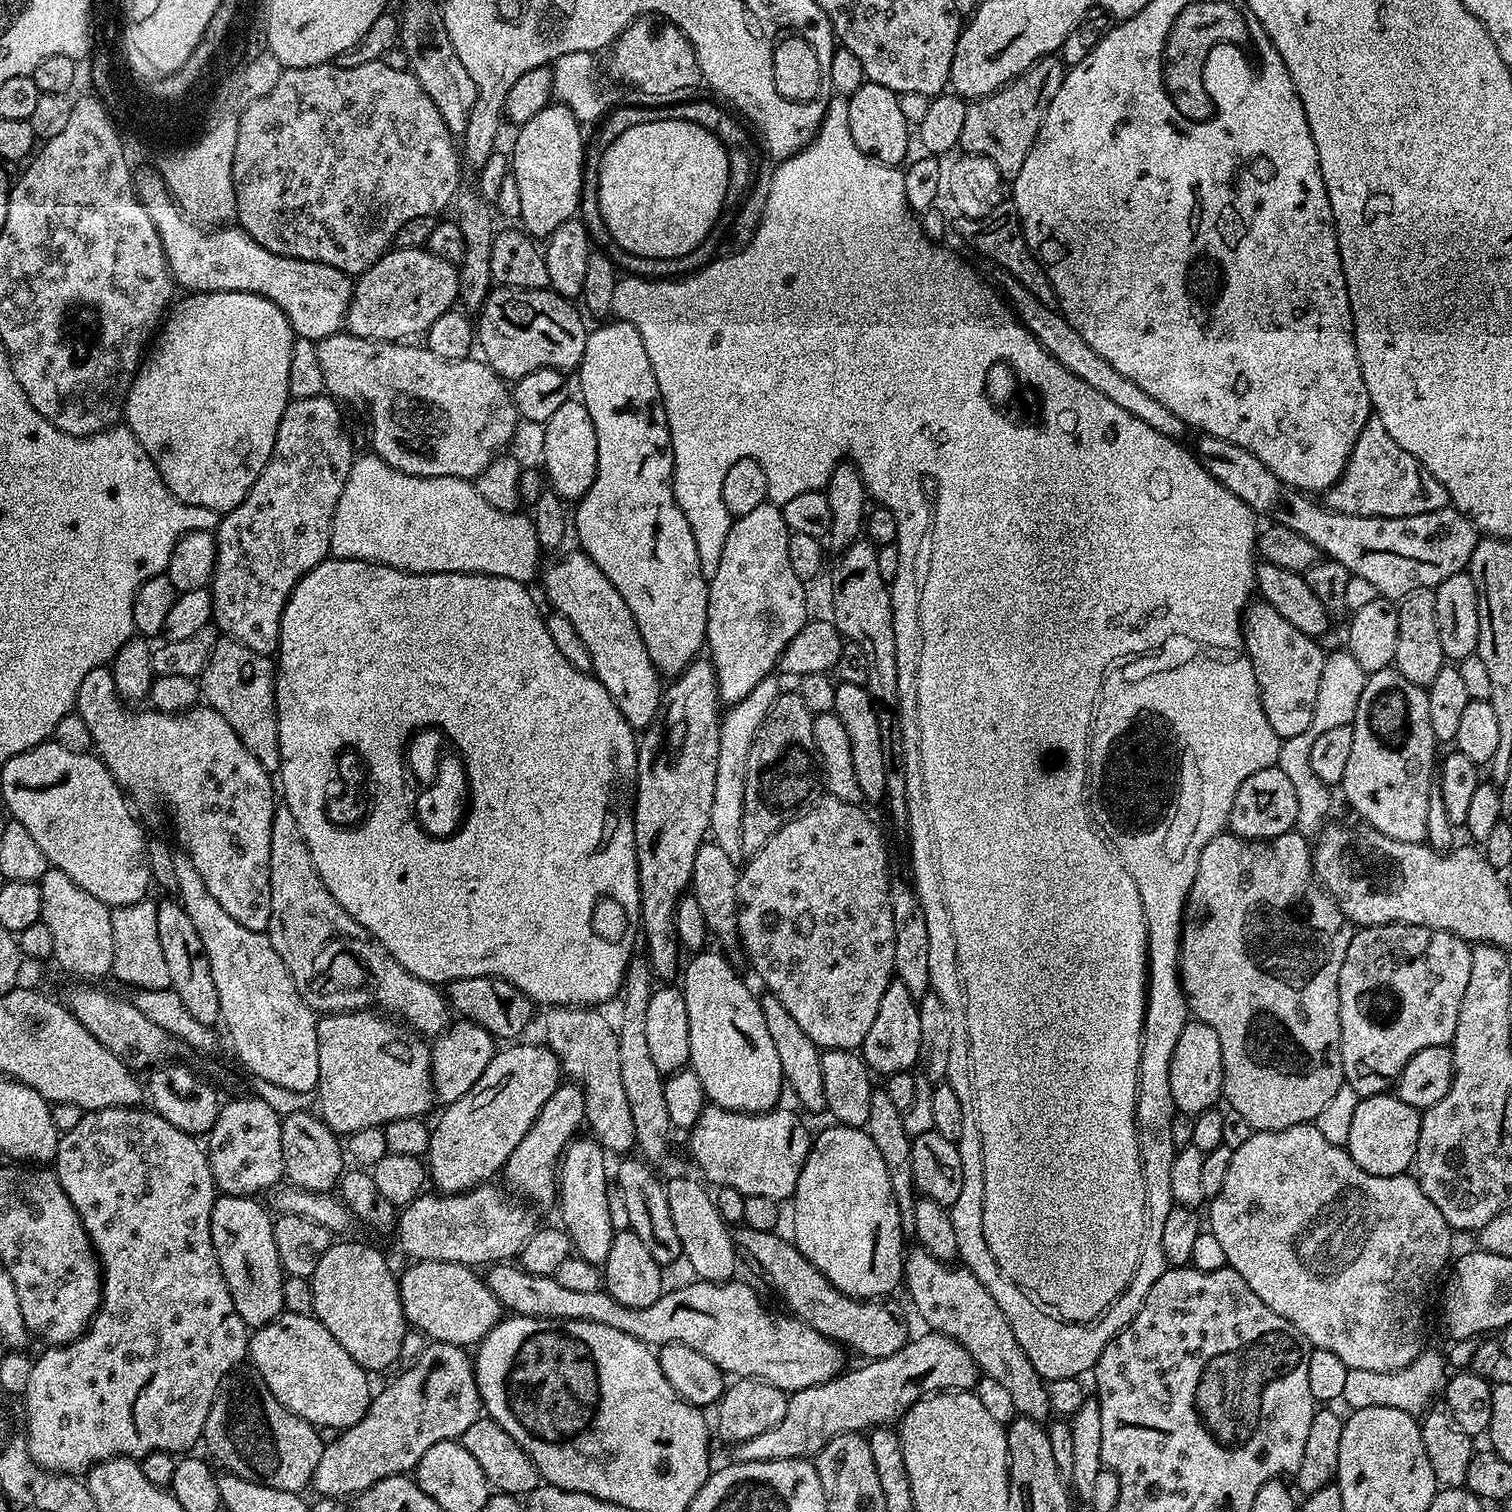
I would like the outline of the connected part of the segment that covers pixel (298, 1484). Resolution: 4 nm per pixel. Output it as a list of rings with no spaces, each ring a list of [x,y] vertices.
[[[233,1370],[224,1375],[218,1386],[218,1394],[210,1406],[202,1437],[203,1447],[208,1447],[207,1455],[217,1465],[220,1463],[225,1473],[270,1486],[274,1490],[303,1493],[311,1485],[314,1466],[318,1466],[318,1458],[322,1458],[325,1441],[320,1439],[316,1425],[308,1424],[286,1410],[286,1406],[282,1406],[282,1402],[270,1394],[266,1382],[256,1371],[240,1371],[244,1370]]]

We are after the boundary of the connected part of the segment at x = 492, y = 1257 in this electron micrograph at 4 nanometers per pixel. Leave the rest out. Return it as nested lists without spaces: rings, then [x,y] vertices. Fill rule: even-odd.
[[[485,1182],[468,1192],[417,1196],[396,1221],[394,1237],[401,1250],[412,1256],[408,1258],[413,1261],[437,1260],[469,1266],[491,1266],[517,1257],[524,1243],[536,1232],[538,1221],[531,1207],[517,1202],[503,1187],[494,1185]]]

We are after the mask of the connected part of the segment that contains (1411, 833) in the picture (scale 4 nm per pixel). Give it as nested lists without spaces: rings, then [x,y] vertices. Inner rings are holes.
[[[1395,667],[1373,672],[1367,677],[1351,725],[1354,743],[1350,749],[1350,759],[1346,761],[1342,785],[1349,806],[1364,819],[1361,821],[1367,827],[1386,834],[1386,838],[1421,843],[1426,837],[1426,810],[1430,802],[1430,790],[1434,787],[1434,769],[1438,764],[1438,741],[1434,738],[1434,729],[1430,727],[1427,687],[1410,682],[1410,678],[1397,672]]]

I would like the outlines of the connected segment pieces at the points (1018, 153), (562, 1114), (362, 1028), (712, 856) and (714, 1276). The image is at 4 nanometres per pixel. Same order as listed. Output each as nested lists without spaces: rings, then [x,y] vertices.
[[[1059,55],[1043,56],[1038,62],[1031,64],[1018,78],[1014,78],[1006,88],[999,88],[988,96],[973,100],[966,110],[966,122],[962,126],[962,138],[959,147],[965,153],[982,155],[994,162],[1001,177],[1014,178],[1018,170],[1022,170],[1022,162],[1026,162],[1026,154],[1030,154],[1030,146],[1034,146],[1034,138],[1038,138],[1038,130],[1046,118],[1046,110],[1050,102],[1054,102],[1054,94],[1058,94],[1058,86],[1062,86],[1066,65]]]
[[[561,1082],[554,1094],[546,1098],[538,1118],[526,1130],[526,1138],[514,1146],[514,1152],[504,1164],[502,1177],[507,1191],[517,1197],[525,1196],[520,1197],[525,1201],[533,1200],[528,1201],[533,1205],[548,1208],[552,1204],[553,1207],[558,1200],[558,1161],[569,1141],[577,1135],[576,1127],[584,1123],[584,1091],[575,1082]]]
[[[372,1010],[363,1012],[333,1012],[316,1021],[318,1030],[318,1097],[319,1115],[325,1124],[337,1134],[351,1134],[367,1128],[379,1128],[391,1120],[411,1116],[420,1118],[434,1105],[432,1090],[432,1049],[425,1037],[397,1021]]]
[[[705,842],[698,846],[698,854],[694,854],[694,870],[690,895],[697,900],[709,933],[721,944],[729,960],[740,966],[745,963],[746,957],[740,947],[740,933],[736,930],[736,911],[738,902],[738,882],[740,881],[740,868],[737,861],[732,860],[715,842]]]
[[[676,1176],[664,1184],[666,1202],[670,1206],[670,1218],[674,1218],[674,1230],[678,1233],[683,1259],[688,1259],[693,1277],[713,1282],[731,1280],[737,1275],[736,1264],[738,1268],[732,1233],[729,1225],[720,1217],[713,1193],[699,1179],[696,1180],[691,1180],[688,1176]]]

